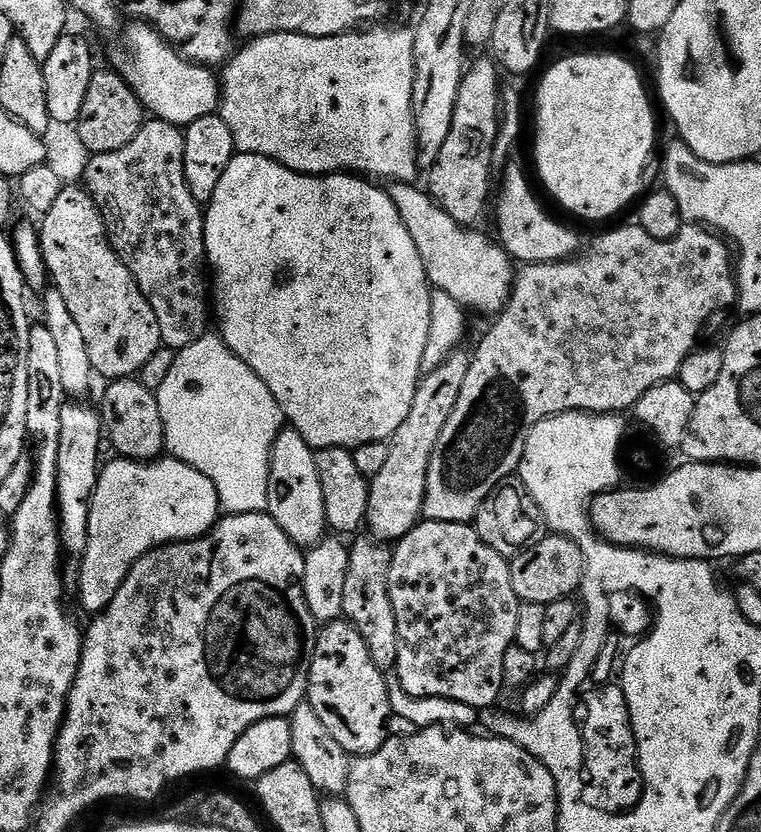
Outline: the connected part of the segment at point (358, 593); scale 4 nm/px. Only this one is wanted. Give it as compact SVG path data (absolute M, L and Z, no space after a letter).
M368 534L356 539L351 541L348 553L346 587L342 597L343 619L352 624L358 634L362 634L362 642L366 642L366 650L370 650L374 666L382 670L395 669L398 658L398 622L394 622L394 606L390 606L388 589L392 548Z

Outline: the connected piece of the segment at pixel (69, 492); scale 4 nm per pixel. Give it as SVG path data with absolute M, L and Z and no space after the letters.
M66 402L64 403L64 405L62 406L62 414L59 417L59 425L58 425L58 478L56 479L56 511L60 513L60 546L61 546L63 555L67 557L67 559L69 556L69 558L72 559L73 562L79 562L83 560L84 558L84 551L86 550L86 542L88 541L88 527L90 526L90 510L92 509L92 492L96 489L96 483L98 482L98 478L100 477L100 469L102 467L102 459L100 460L100 440L102 444L102 437L105 435L104 422L103 420L100 419L99 411L97 411L97 409L93 407L93 405L91 408L90 405L84 404L84 403L88 403L88 402Z

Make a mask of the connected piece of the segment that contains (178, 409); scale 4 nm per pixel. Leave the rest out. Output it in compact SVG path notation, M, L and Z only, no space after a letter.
M219 334L198 338L198 342L177 351L174 367L156 392L156 401L162 410L165 449L175 459L194 466L198 474L206 474L206 478L214 482L225 513L237 516L268 511L272 447L278 434L284 431L286 421L266 382L262 382L262 378L258 378L258 374L254 374L254 370L250 370L234 350L230 350L230 346L226 346Z

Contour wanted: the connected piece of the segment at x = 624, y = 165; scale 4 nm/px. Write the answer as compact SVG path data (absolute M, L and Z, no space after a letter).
M568 56L541 78L536 92L536 168L549 194L566 211L584 220L608 220L618 215L641 195L640 179L655 144L656 116L630 61L620 56Z

